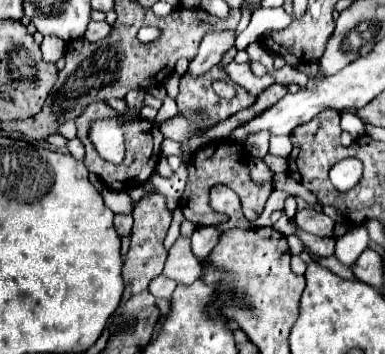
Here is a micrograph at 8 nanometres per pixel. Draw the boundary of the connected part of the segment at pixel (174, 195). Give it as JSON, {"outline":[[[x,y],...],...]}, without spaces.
{"outline":[[[181,164],[172,177],[160,177],[158,173],[152,175],[150,183],[154,185],[156,193],[162,193],[166,197],[166,205],[168,205],[168,211],[174,213],[174,209],[178,207],[178,201],[184,193],[184,183],[186,183],[188,177],[187,165]]]}

